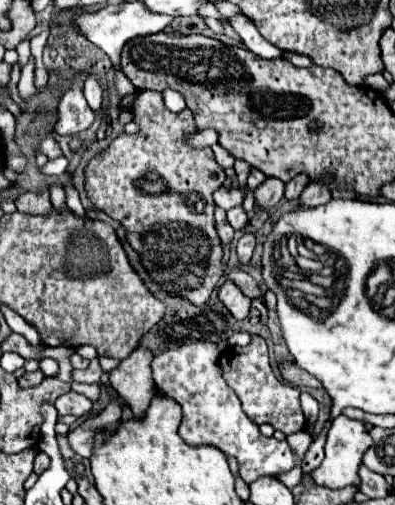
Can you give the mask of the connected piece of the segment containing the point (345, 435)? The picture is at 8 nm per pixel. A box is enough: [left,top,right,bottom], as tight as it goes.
[312,415,372,489]

